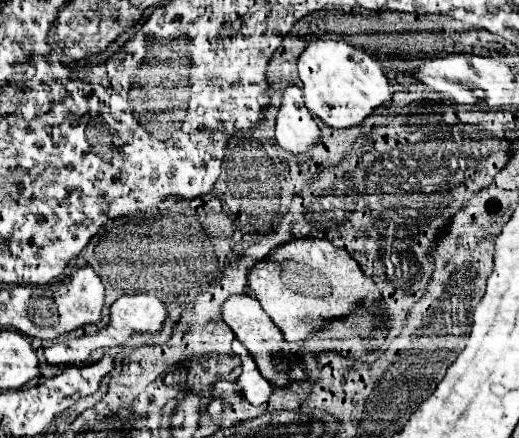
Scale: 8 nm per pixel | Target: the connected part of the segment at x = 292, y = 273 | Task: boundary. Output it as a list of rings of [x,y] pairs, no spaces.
[[[291,237],[277,245],[269,257],[249,267],[247,281],[251,293],[287,341],[301,341],[323,321],[347,315],[357,301],[365,299],[371,305],[379,297],[375,283],[363,275],[345,249],[337,249],[327,239],[317,237]]]

